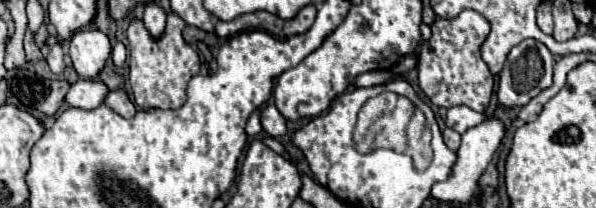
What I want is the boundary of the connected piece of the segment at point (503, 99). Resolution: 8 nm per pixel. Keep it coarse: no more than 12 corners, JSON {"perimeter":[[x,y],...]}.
{"perimeter":[[524,40],[506,58],[498,104],[526,106],[552,86],[554,54]]}

